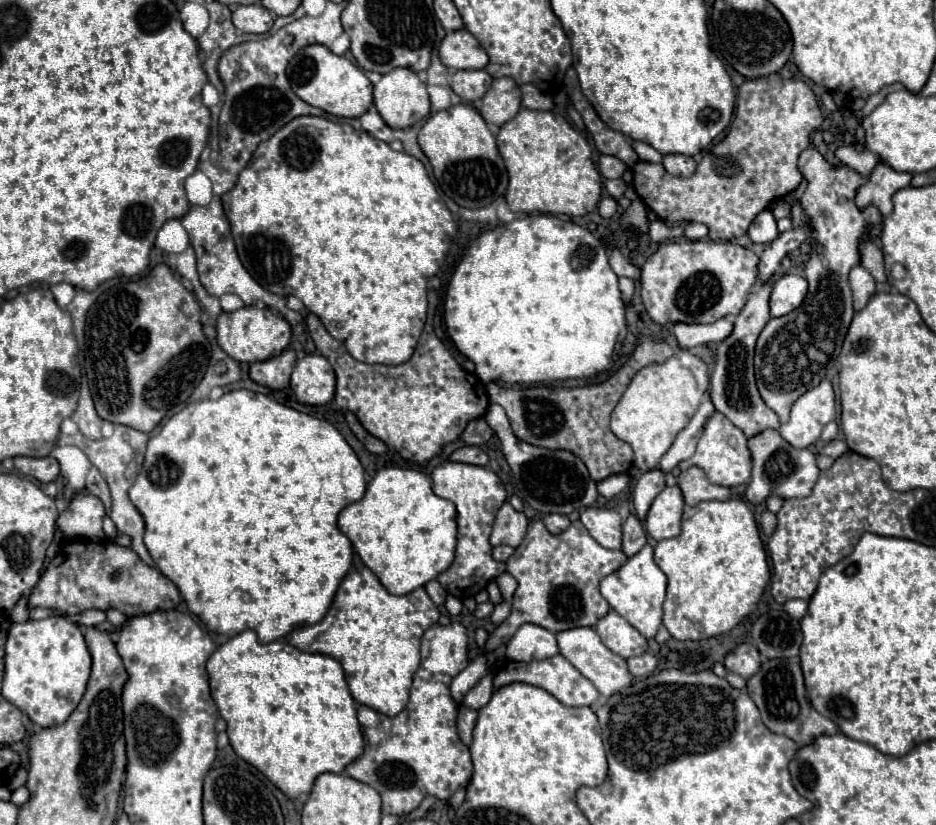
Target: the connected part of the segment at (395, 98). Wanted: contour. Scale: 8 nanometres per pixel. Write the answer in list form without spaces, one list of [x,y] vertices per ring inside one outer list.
[[[399,67],[375,85],[375,107],[393,129],[405,129],[429,115],[429,95],[415,71]]]

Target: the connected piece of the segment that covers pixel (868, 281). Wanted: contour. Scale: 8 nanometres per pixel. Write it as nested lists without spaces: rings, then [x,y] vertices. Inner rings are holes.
[[[855,265],[849,273],[849,285],[853,291],[853,307],[855,311],[861,311],[875,293],[875,281],[865,269],[861,269],[861,265]]]

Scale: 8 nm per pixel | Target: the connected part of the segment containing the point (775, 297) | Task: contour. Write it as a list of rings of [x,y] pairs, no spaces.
[[[787,273],[773,283],[771,293],[771,317],[783,317],[797,309],[807,295],[807,279],[795,273]]]

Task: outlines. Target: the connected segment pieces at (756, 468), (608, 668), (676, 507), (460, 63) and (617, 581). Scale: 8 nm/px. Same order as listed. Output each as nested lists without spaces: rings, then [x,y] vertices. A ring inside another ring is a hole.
[[[771,429],[749,439],[749,449],[753,453],[753,477],[747,485],[745,497],[751,503],[761,503],[769,495],[779,495],[783,499],[801,499],[813,491],[813,485],[819,477],[819,467],[815,465],[815,455],[809,449],[793,449],[777,431]]]
[[[577,627],[577,629],[569,629],[569,631],[561,631],[557,635],[557,643],[559,643],[561,655],[567,661],[571,661],[599,689],[599,693],[603,697],[611,697],[617,691],[621,691],[621,689],[625,689],[625,687],[631,685],[633,675],[627,669],[627,661],[623,657],[615,655],[613,651],[609,651],[601,643],[601,639],[599,639],[599,635],[595,633],[593,627]]]
[[[679,485],[665,487],[653,501],[647,519],[645,519],[645,529],[647,533],[661,541],[661,539],[671,539],[681,533],[681,515],[683,515],[683,493]]]
[[[467,29],[445,35],[439,57],[449,69],[485,69],[489,63],[487,51]]]
[[[647,543],[637,555],[633,555],[621,569],[607,575],[601,581],[601,595],[607,599],[611,609],[625,617],[645,639],[653,639],[661,625],[663,601],[665,601],[667,577],[653,561],[653,547]]]

